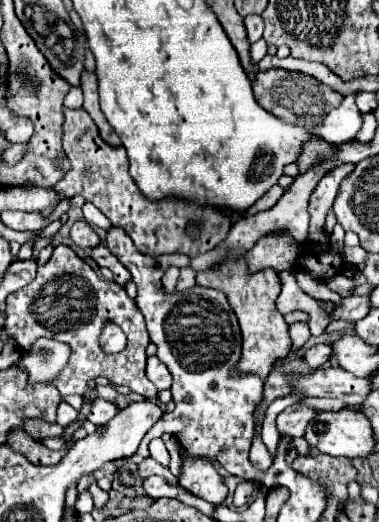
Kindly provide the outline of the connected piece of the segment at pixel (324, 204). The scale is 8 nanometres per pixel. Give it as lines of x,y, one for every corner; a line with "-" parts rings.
338,166
334,174
328,174
322,178
322,182
316,186
312,198
310,198
310,242
330,242
330,238
322,232
326,212
332,208
336,192
340,182
354,170
354,166

